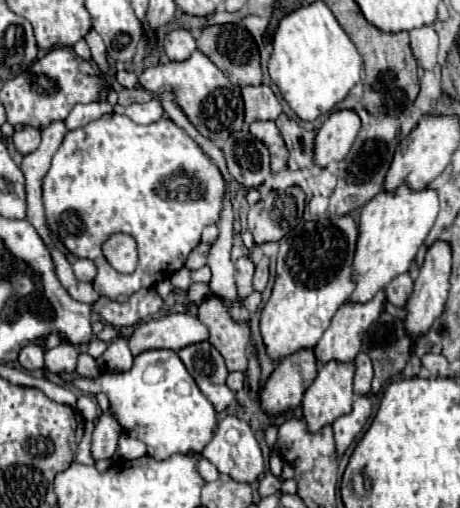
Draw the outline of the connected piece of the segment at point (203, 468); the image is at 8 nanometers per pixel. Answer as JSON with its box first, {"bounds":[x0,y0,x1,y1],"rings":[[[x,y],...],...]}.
{"bounds":[198,458,220,482],"rings":[[[206,458],[198,460],[198,474],[206,480],[206,482],[212,482],[212,480],[218,480],[220,472],[214,468],[214,464],[210,464]]]}

